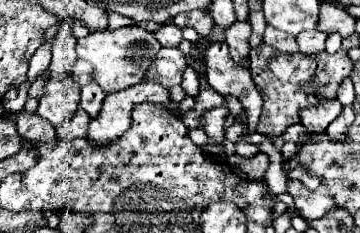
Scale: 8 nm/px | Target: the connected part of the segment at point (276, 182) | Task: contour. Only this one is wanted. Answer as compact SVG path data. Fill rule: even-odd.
M271 163L265 172L264 178L274 194L287 192L287 179L281 163Z

